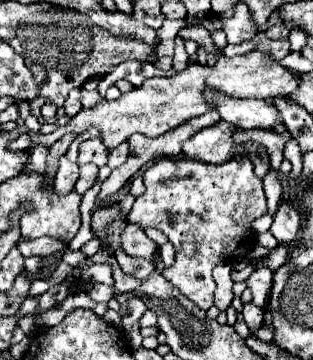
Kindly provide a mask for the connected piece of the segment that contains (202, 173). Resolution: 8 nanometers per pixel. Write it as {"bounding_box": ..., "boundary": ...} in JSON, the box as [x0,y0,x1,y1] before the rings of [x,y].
{"bounding_box":[128,158,268,310],"boundary":[[[248,158],[228,160],[224,164],[206,164],[198,160],[160,160],[144,172],[144,186],[146,192],[134,202],[128,220],[142,228],[158,228],[168,236],[176,250],[176,262],[174,266],[164,270],[164,278],[170,280],[198,308],[208,310],[212,306],[212,296],[216,288],[212,280],[214,266],[218,262],[244,258],[252,250],[256,240],[256,232],[250,226],[252,220],[268,212],[262,180],[254,174],[254,164]]]}

